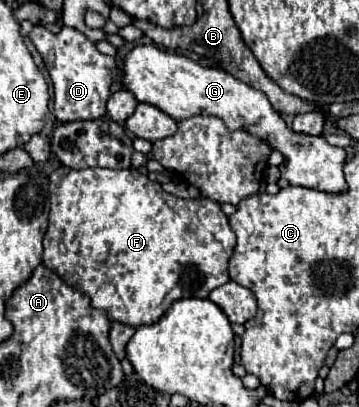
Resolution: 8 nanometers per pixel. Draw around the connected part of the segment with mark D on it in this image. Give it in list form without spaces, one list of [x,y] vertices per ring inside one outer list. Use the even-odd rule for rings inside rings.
[[[34,25],[30,31],[30,41],[45,61],[52,87],[54,87],[54,115],[58,121],[76,119],[98,119],[106,115],[106,101],[110,97],[110,87],[114,81],[116,59],[100,53],[96,43],[92,43],[84,33],[74,27],[62,27],[54,34],[44,25]]]

